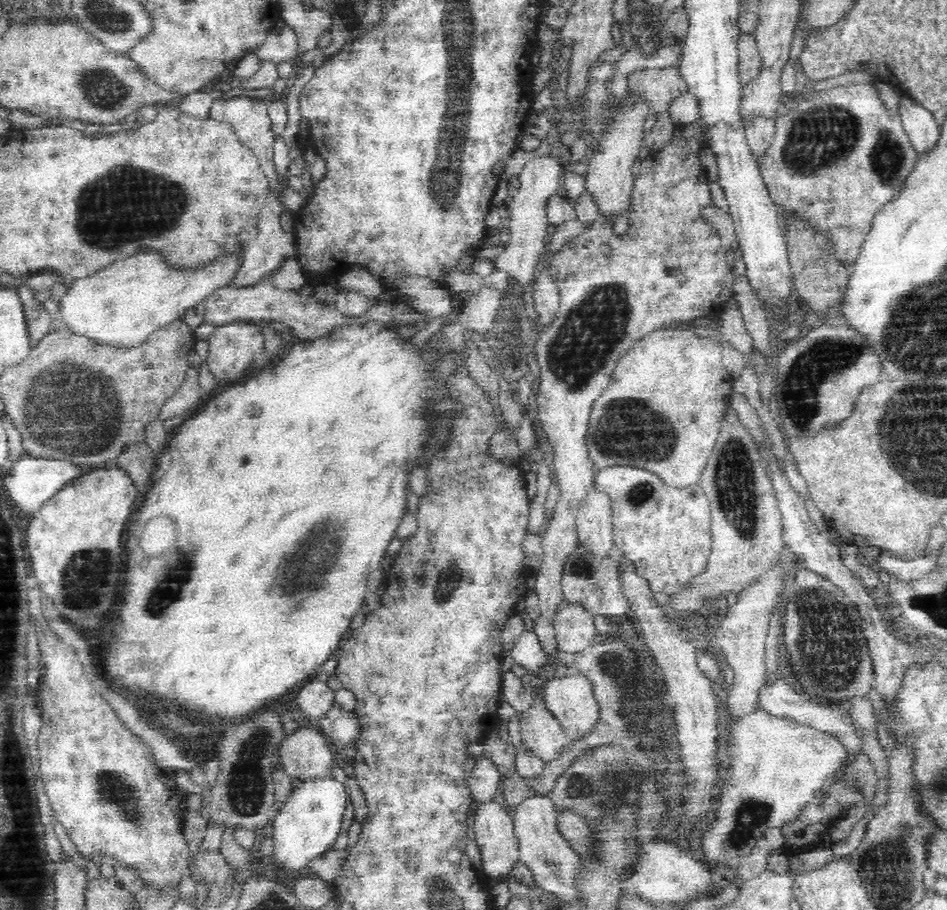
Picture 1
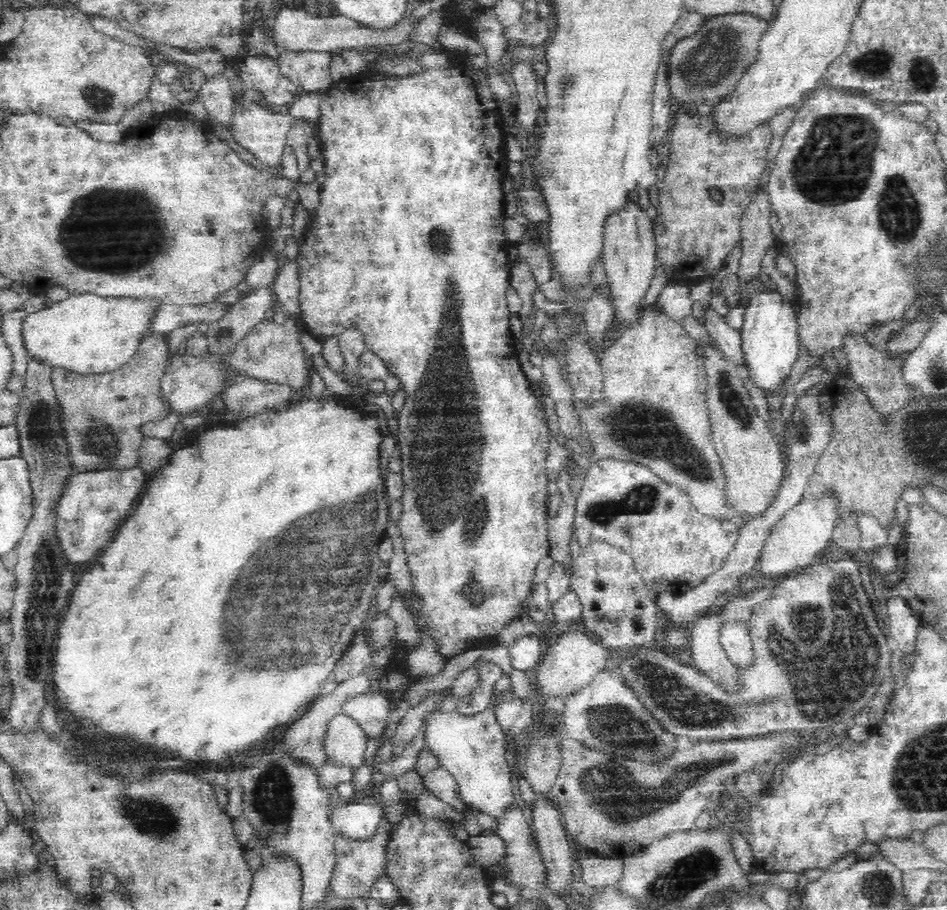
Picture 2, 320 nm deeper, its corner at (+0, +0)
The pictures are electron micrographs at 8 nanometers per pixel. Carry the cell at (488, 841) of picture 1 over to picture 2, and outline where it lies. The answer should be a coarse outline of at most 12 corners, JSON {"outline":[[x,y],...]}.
{"outline":[[492,710],[429,713],[426,746],[475,814],[514,806],[506,736]]}

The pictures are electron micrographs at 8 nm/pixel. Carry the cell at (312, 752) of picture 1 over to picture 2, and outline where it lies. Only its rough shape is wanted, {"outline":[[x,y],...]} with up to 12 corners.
{"outline":[[337,714],[322,741],[326,764],[359,768],[368,740]]}

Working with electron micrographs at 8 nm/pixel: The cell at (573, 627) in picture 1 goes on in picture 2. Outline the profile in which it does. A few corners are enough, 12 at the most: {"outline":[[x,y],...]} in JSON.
{"outline":[[572,628],[537,665],[544,699],[570,694],[604,670],[611,652]]}

